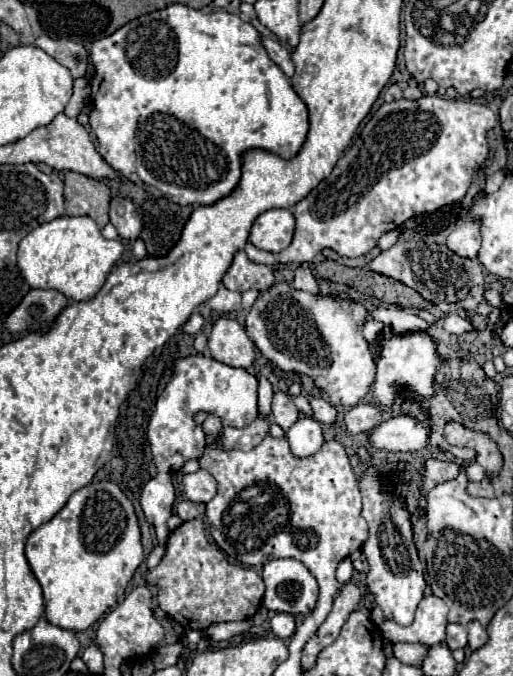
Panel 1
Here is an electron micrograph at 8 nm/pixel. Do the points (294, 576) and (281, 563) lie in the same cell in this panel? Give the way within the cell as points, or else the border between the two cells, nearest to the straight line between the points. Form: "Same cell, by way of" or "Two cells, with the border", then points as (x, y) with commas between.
Same cell, by way of (287, 570)

